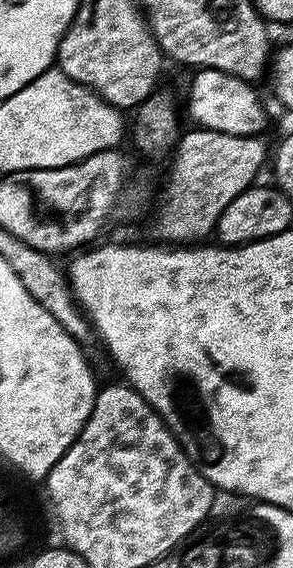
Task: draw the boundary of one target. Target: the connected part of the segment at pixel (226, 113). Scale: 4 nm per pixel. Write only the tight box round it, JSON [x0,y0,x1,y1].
[184,68,266,138]

